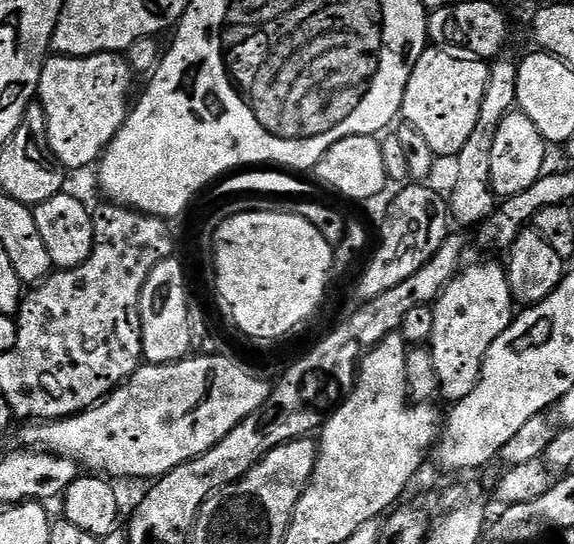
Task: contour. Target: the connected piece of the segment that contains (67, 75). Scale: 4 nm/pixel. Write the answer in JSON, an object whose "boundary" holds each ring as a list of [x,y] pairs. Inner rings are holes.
{"boundary":[[[104,53],[102,55],[55,55],[48,58],[47,62],[44,63],[41,69],[41,81],[39,82],[37,101],[45,109],[45,117],[49,125],[49,139],[69,139],[69,163],[65,166],[66,170],[77,171],[89,165],[94,166],[102,158],[102,154],[113,141],[113,137],[117,137],[121,125],[125,122],[129,114],[129,102],[127,103],[127,98],[131,95],[131,77],[133,77],[132,67],[128,63],[128,60],[119,53]]]}

